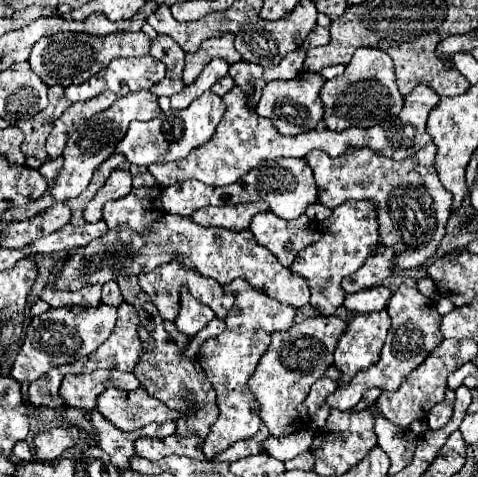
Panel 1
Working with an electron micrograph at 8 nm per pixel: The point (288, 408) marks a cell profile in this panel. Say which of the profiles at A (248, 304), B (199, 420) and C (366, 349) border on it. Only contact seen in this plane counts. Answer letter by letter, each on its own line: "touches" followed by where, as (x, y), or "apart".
A: touches (257, 365)
B: apart
C: touches (338, 342)

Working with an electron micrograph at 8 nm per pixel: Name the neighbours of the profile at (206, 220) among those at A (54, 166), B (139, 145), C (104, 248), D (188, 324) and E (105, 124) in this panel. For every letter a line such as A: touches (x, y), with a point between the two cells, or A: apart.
A: apart
B: apart
C: touches (216, 226)
D: apart
E: apart

